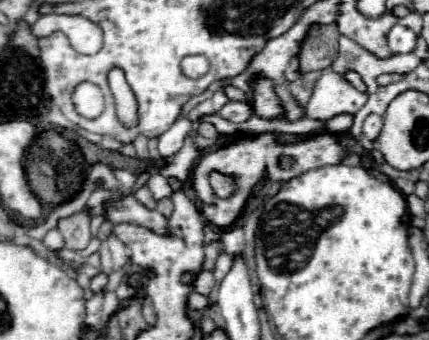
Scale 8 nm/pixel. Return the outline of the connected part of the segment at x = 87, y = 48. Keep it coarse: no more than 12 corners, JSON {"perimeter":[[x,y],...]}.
{"perimeter":[[60,16],[56,28],[80,54],[102,48],[102,28],[82,16]]}

